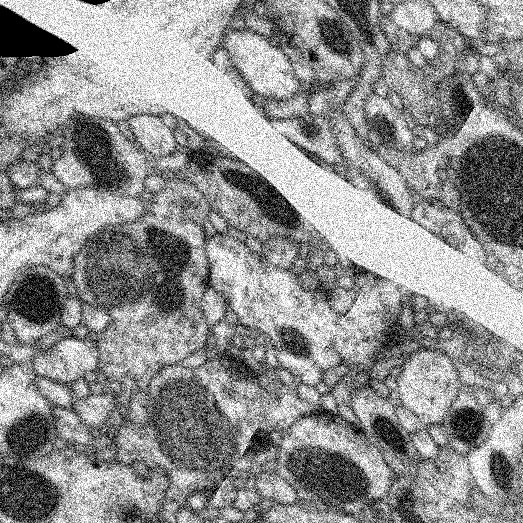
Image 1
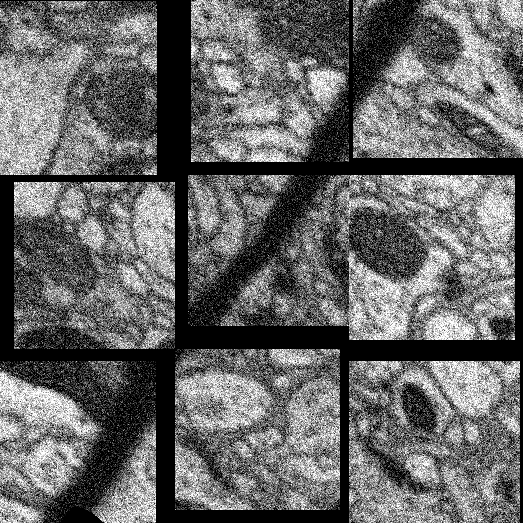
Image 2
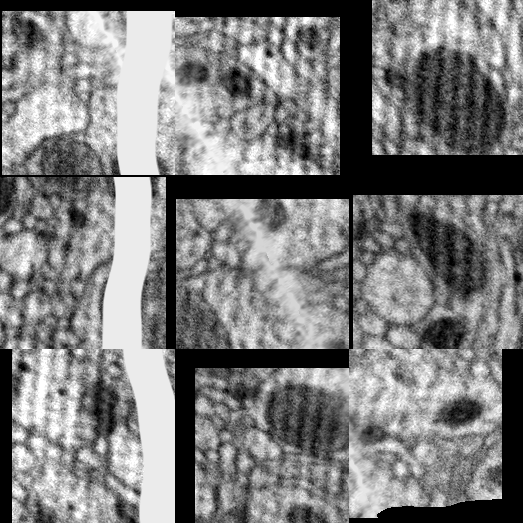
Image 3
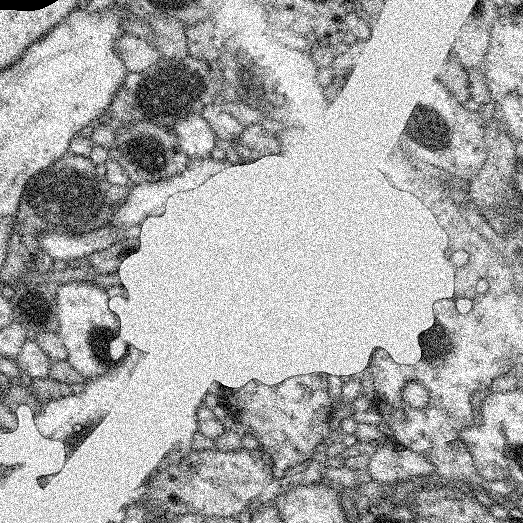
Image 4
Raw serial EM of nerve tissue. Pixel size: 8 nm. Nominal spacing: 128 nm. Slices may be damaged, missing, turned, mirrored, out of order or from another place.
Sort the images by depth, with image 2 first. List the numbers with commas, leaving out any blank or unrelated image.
2, 4, 1, 3

